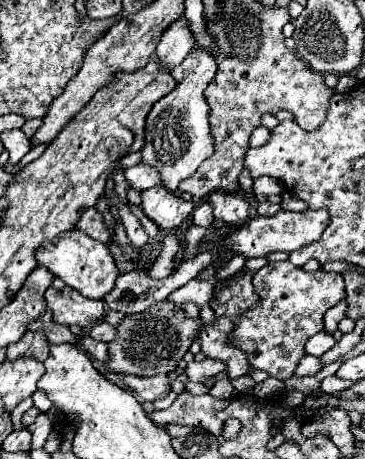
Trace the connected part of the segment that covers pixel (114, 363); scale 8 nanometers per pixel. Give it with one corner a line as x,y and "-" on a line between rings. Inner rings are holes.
158,302
150,306
142,314
128,314
116,326
116,340
108,342
108,364
106,368
116,374
132,374
132,376
158,376
170,374
178,368
178,362
188,352
190,344
198,336
202,328
202,318
188,318
182,306
174,302

